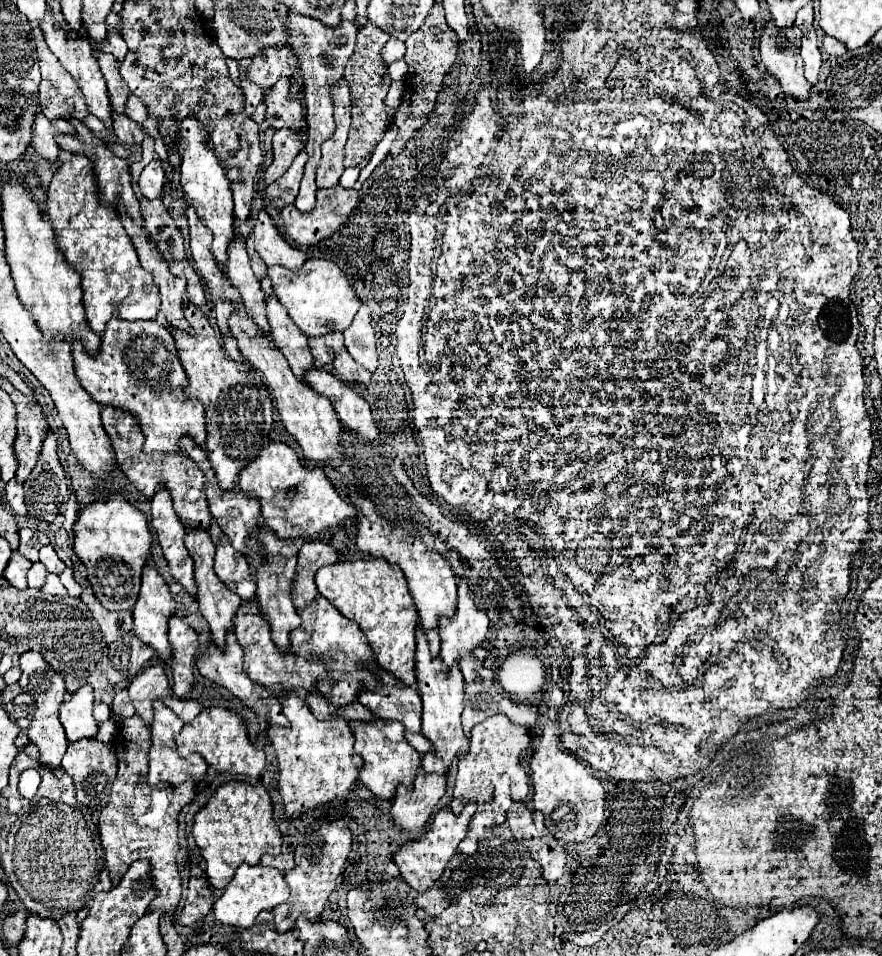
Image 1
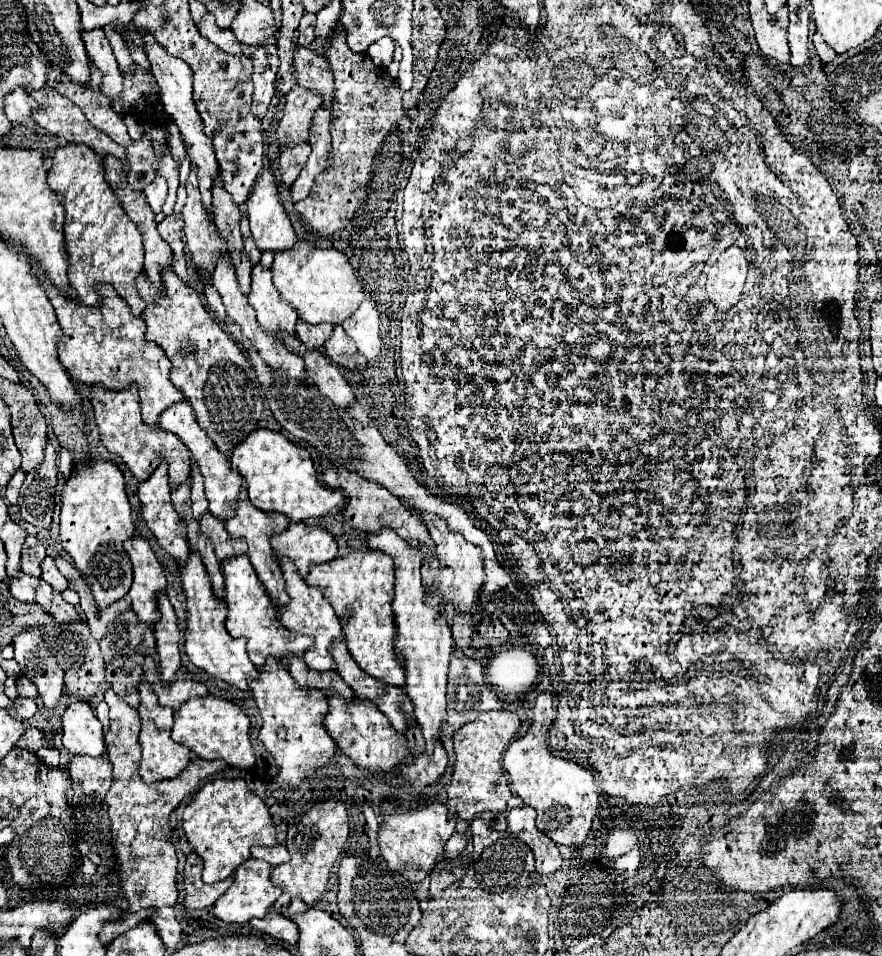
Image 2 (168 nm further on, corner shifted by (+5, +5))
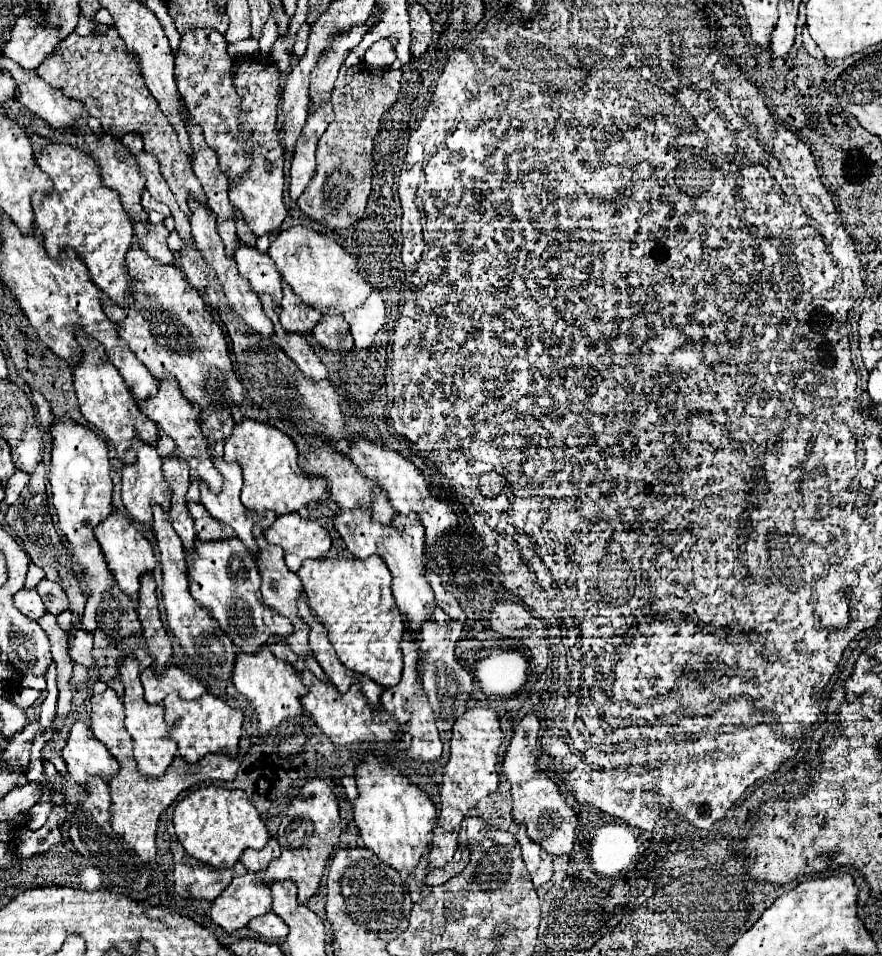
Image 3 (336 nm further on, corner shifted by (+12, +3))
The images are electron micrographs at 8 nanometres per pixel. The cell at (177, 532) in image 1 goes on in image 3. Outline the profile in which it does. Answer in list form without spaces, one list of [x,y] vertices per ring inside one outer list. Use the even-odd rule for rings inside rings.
[[[136,439],[136,443],[132,443],[132,447],[136,449],[138,461],[136,461],[136,465],[128,465],[122,469],[122,501],[134,521],[138,521],[146,527],[152,527],[152,523],[154,523],[152,503],[160,505],[164,511],[170,511],[170,499],[168,499],[170,491],[168,491],[168,485],[166,485],[166,481],[162,477],[162,469],[160,469],[162,457],[158,455],[154,445],[148,445],[140,439]]]

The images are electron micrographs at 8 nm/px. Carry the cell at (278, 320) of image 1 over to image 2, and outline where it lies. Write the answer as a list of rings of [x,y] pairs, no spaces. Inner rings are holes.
[[[261,263],[253,265],[249,303],[257,311],[259,325],[273,337],[277,337],[279,331],[295,335],[295,323],[299,315],[295,313],[295,309],[291,309],[291,305],[287,305],[287,301],[279,297],[279,291],[275,289],[271,279],[271,269],[263,267]]]

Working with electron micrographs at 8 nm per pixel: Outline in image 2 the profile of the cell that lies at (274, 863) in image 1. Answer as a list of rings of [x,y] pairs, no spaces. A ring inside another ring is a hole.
[[[273,845],[273,847],[253,847],[251,849],[253,859],[263,859],[271,867],[277,867],[281,863],[289,861],[289,851],[283,845]]]

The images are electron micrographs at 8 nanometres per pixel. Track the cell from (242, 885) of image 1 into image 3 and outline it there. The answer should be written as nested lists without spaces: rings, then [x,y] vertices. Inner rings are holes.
[[[256,873],[234,877],[232,883],[212,901],[212,921],[228,933],[242,929],[250,919],[272,911],[270,887],[256,881]]]

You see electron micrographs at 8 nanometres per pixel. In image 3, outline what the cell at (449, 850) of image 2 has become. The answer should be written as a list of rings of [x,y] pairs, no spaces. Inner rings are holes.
[[[486,707],[468,709],[454,723],[450,739],[450,761],[444,767],[442,789],[440,789],[440,814],[432,833],[432,845],[428,855],[430,867],[440,869],[448,861],[452,861],[458,849],[458,831],[462,815],[468,813],[484,795],[492,795],[496,791],[496,785],[500,783],[496,773],[500,745],[502,745],[502,729],[494,709]]]

